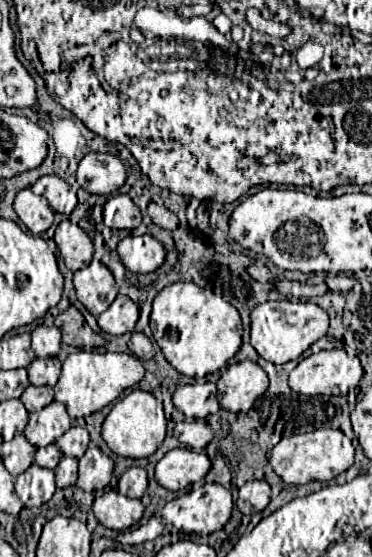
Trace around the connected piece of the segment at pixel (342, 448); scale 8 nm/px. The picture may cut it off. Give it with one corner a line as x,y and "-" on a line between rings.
332,428
314,430
314,432
282,438
270,454
270,464
274,472
286,484
292,484
292,486
302,486
312,480
330,482
354,464
354,446
340,430
332,430

